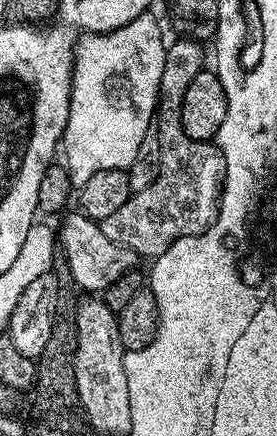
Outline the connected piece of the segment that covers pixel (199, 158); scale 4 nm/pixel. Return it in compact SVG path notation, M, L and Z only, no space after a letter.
M181 36L175 37L175 42L172 41L166 47L166 59L162 65L162 75L160 76L160 84L158 85L158 93L156 95L156 127L158 130L158 136L160 140L161 149L161 163L160 174L156 177L154 183L149 184L143 191L138 193L131 193L130 198L124 204L124 208L120 208L117 212L112 212L112 216L104 216L101 228L104 232L104 236L108 236L108 240L112 240L116 244L120 244L124 248L128 248L134 254L141 256L143 259L153 260L159 258L165 250L174 242L178 242L181 238L194 238L197 234L202 234L211 224L214 223L214 219L218 217L218 204L224 193L224 177L226 175L226 165L224 164L223 154L217 148L217 145L213 141L201 142L200 140L192 140L188 136L188 132L184 132L184 124L182 123L182 105L184 104L184 92L188 92L188 84L192 84L192 80L198 73L204 68L204 62L202 62L202 46L201 41L184 38Z

